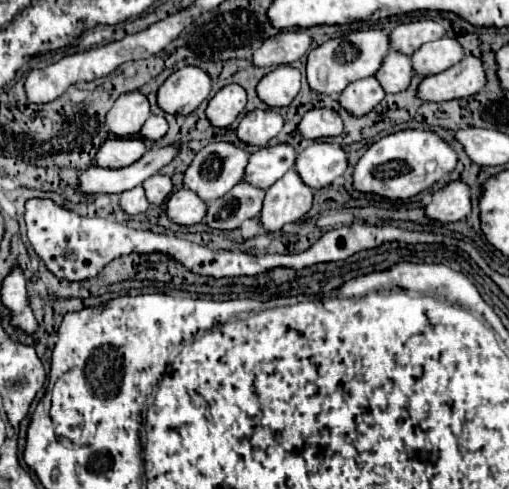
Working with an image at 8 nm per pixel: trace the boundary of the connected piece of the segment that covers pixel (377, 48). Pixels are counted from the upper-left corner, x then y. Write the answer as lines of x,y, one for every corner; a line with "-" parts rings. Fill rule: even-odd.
364,30
364,32
352,32
348,36
332,38
322,46
310,50
306,64
308,84
312,90
320,94
330,94
330,96
340,94
350,82
376,74
388,50
390,50
390,36
382,30

